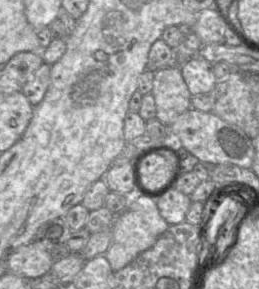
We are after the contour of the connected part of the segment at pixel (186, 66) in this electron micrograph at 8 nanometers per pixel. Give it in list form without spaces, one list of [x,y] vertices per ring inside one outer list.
[[[200,56],[187,60],[180,69],[192,96],[209,94],[217,83],[213,63]]]

